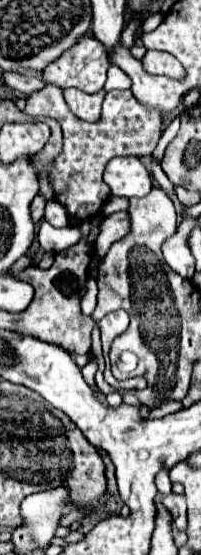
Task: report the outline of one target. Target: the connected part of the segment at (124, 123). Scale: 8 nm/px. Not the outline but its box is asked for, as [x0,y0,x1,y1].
[26,85,162,227]

